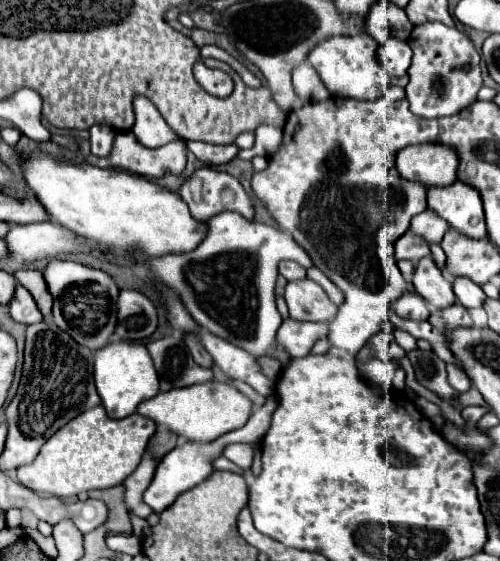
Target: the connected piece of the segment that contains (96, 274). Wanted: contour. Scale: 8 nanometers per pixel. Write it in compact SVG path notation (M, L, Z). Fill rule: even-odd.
M52 259L48 263L44 279L50 293L54 295L54 323L64 329L78 345L84 345L92 351L104 347L116 329L116 301L120 289L114 279L102 269L92 269L82 263L62 259Z

